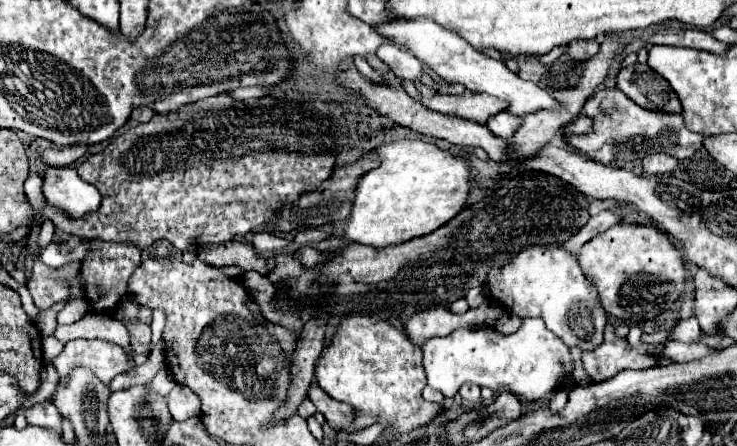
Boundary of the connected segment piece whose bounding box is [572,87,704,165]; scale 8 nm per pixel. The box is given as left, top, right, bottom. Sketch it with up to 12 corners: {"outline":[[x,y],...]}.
{"outline":[[616,87],[572,145],[604,165],[648,153],[692,157],[704,135],[682,115],[642,109]]}

